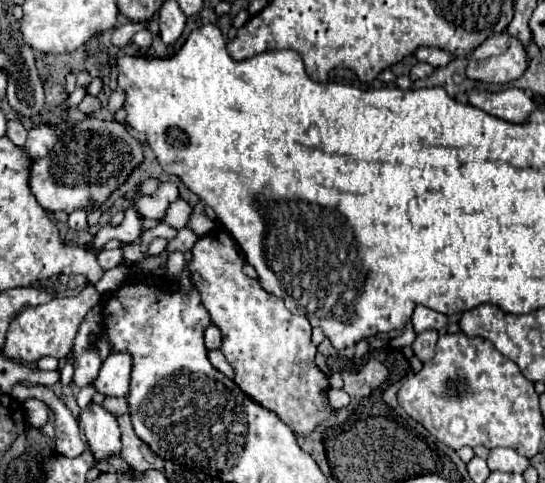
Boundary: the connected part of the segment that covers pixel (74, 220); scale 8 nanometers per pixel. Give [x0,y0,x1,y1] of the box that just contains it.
[68,210,86,230]

